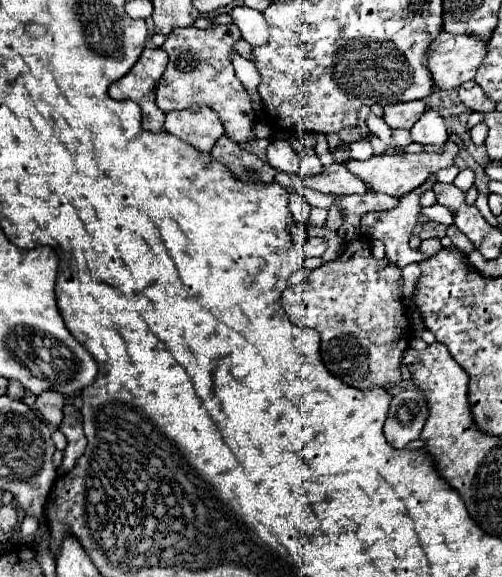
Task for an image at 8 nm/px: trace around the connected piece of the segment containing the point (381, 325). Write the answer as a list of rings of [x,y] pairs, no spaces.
[[[350,239],[344,245],[344,253],[334,259],[326,261],[296,287],[286,289],[282,293],[280,305],[292,319],[292,323],[302,327],[312,327],[320,333],[320,355],[326,365],[326,369],[344,381],[350,387],[356,389],[370,389],[370,387],[384,387],[390,389],[402,381],[400,377],[400,361],[402,353],[408,347],[410,341],[410,329],[406,319],[406,309],[398,301],[400,285],[398,285],[400,273],[388,265],[388,261],[376,261],[370,253],[370,241],[368,239]]]

